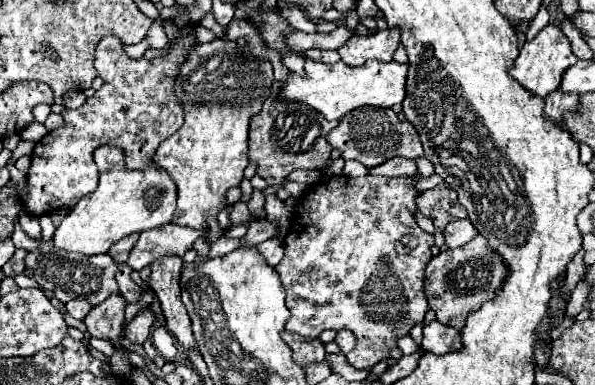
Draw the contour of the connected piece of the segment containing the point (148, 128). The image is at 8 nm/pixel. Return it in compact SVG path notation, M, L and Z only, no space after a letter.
M185 31L171 47L169 55L147 61L129 59L117 37L105 37L95 53L95 69L103 79L103 87L79 109L65 109L61 115L67 125L49 131L39 143L35 143L33 163L25 183L27 193L19 197L23 209L33 217L41 217L61 207L71 209L81 197L91 195L99 181L93 151L101 145L123 149L125 163L131 167L141 167L145 161L149 165L161 141L171 137L183 123L183 109L173 95L173 77L193 43L197 43L193 33Z

